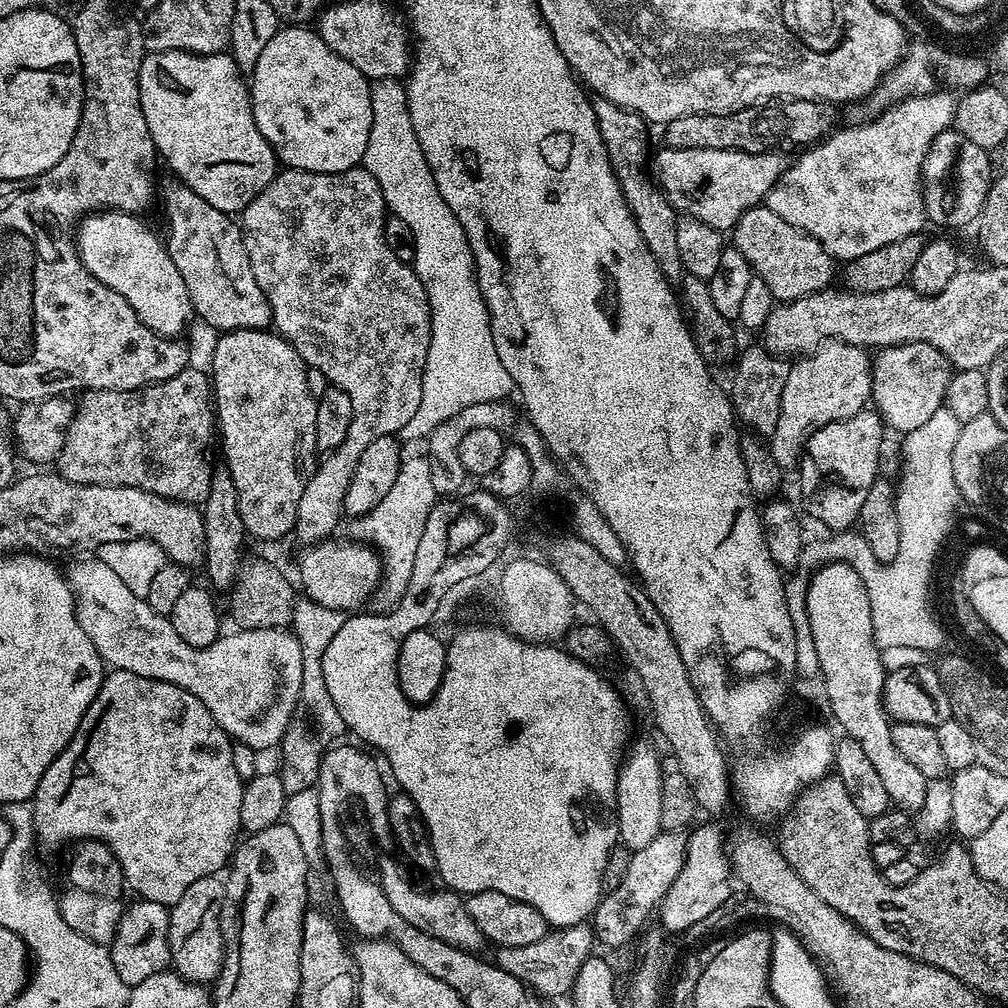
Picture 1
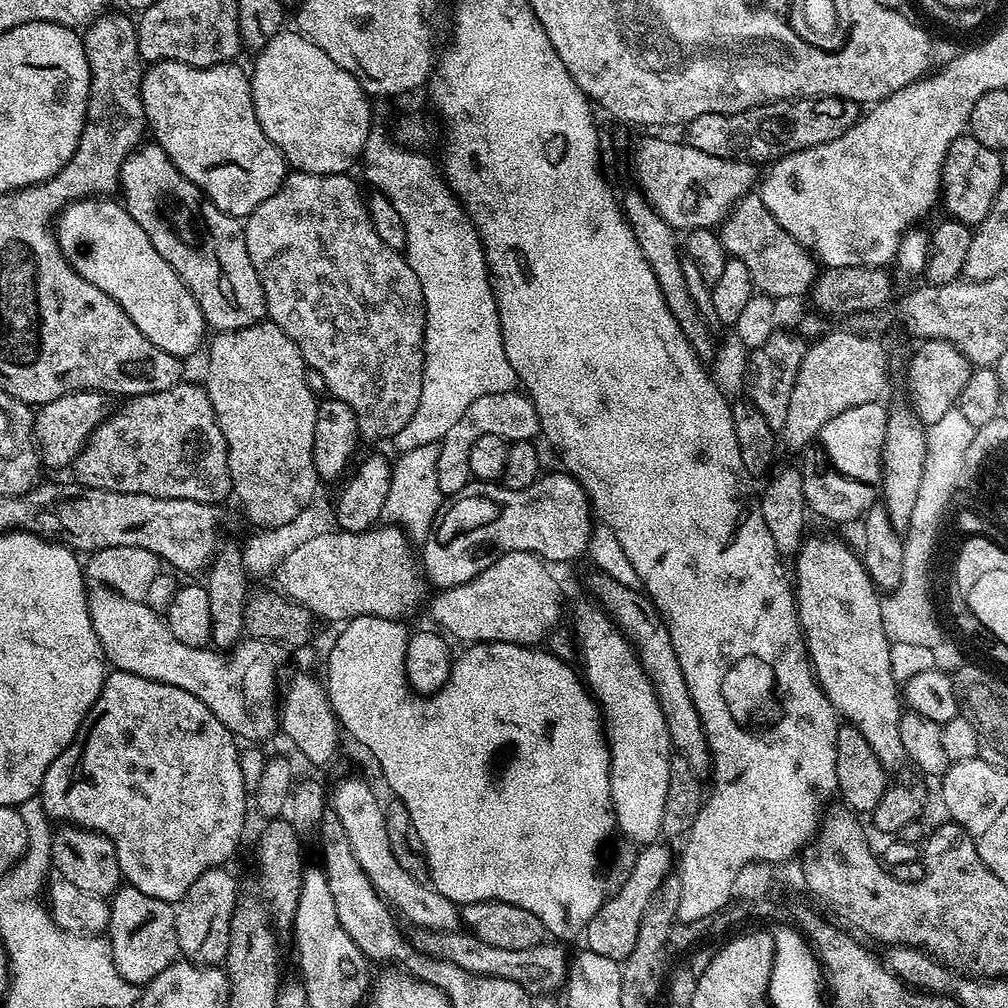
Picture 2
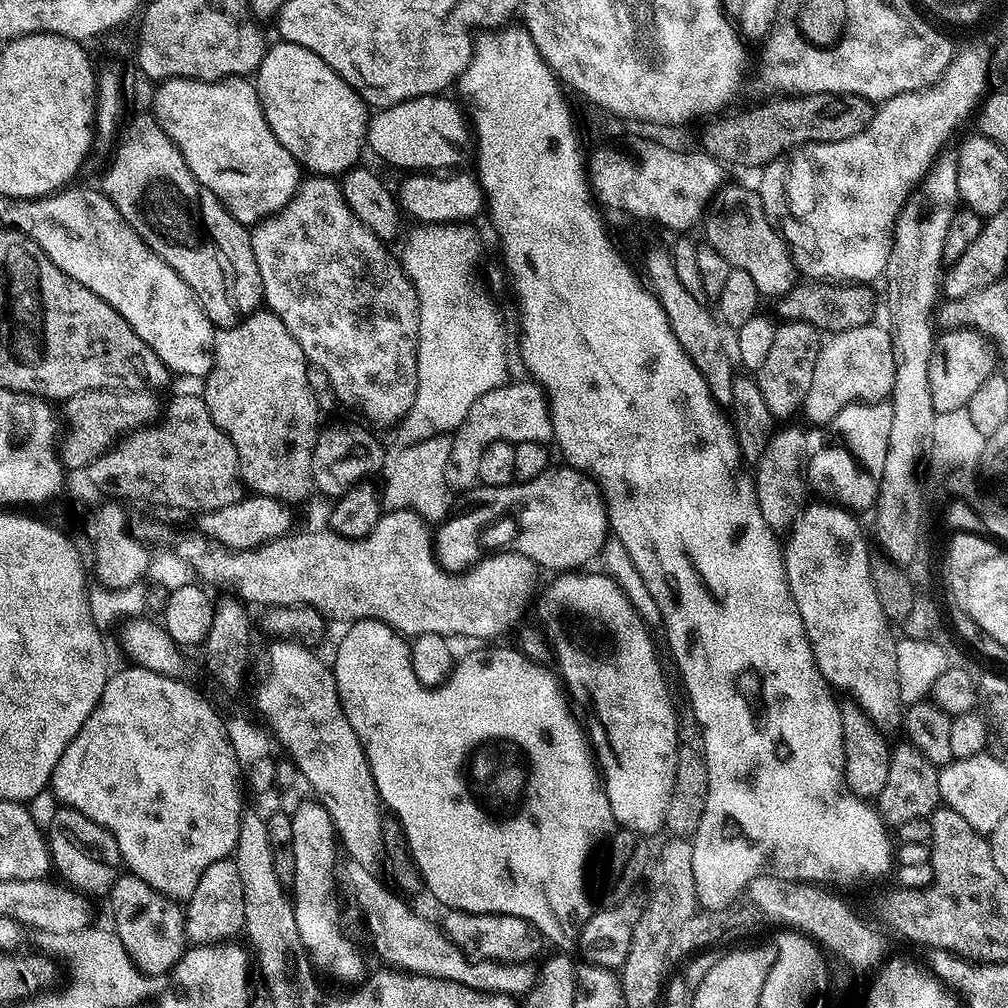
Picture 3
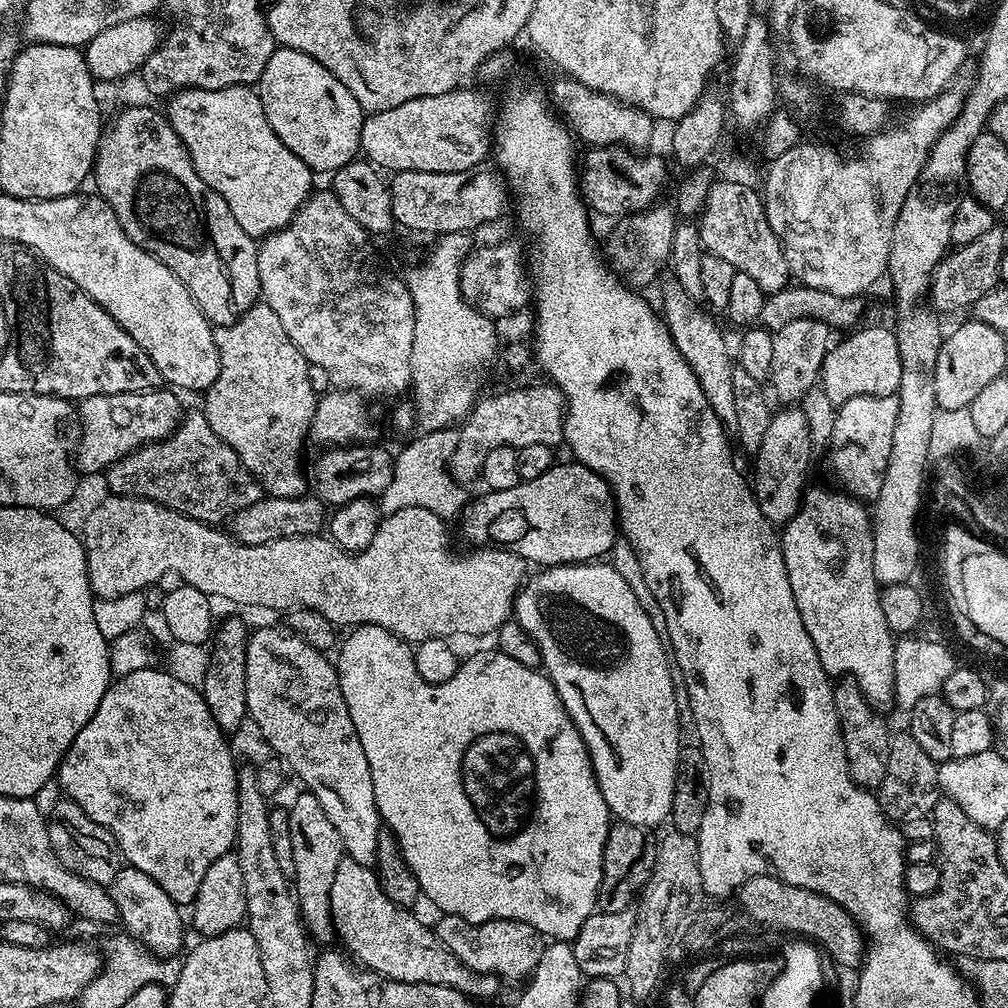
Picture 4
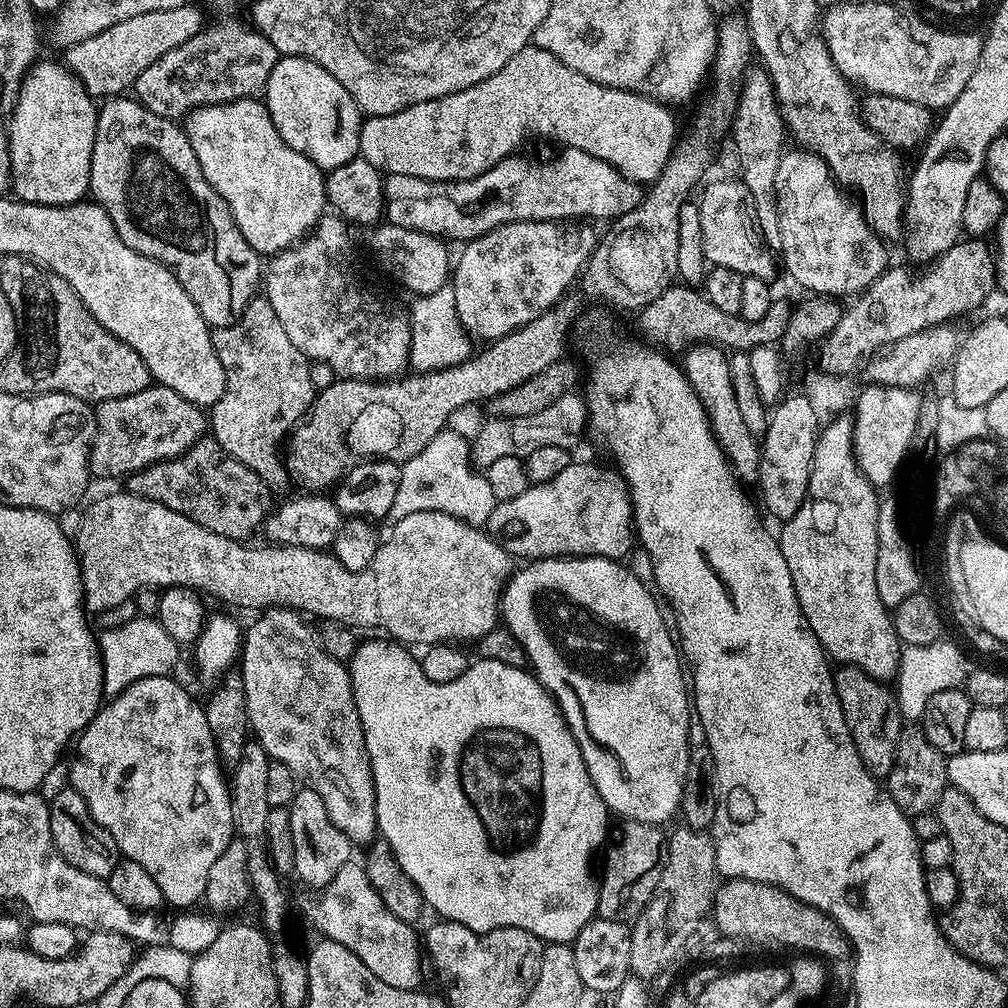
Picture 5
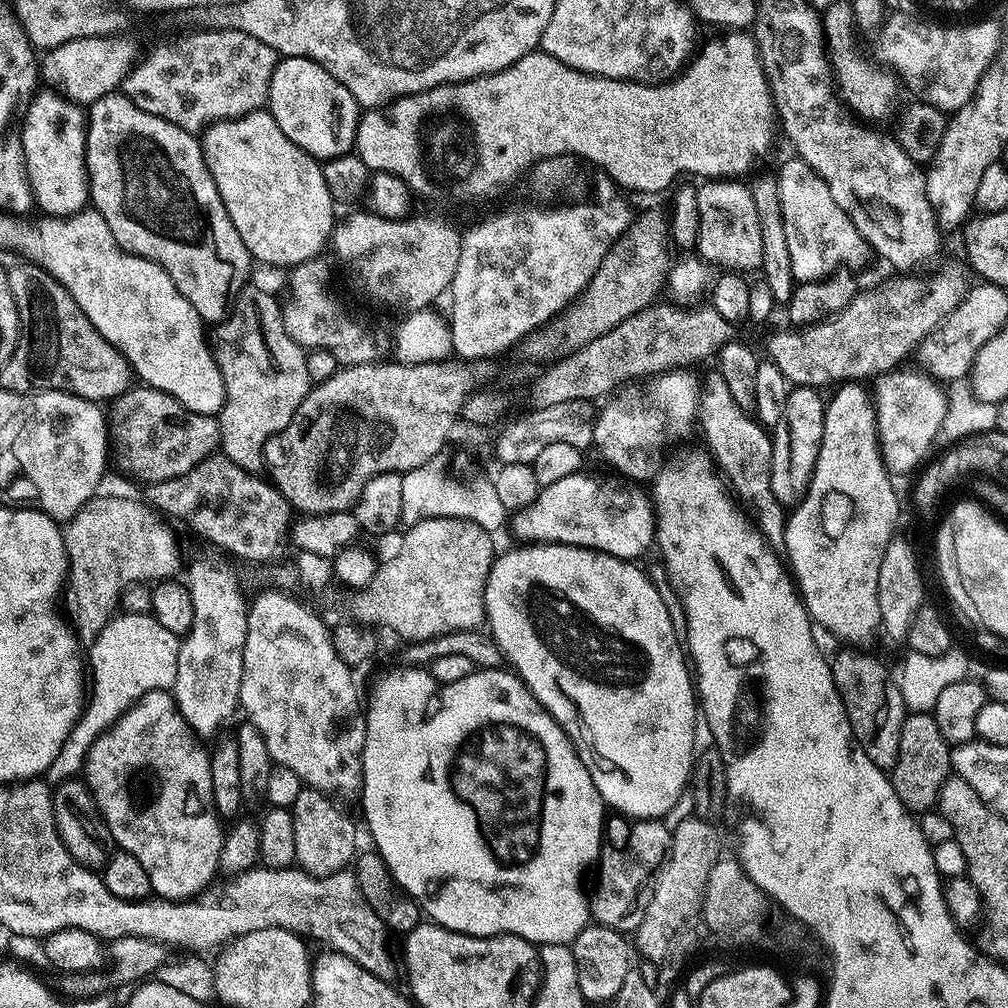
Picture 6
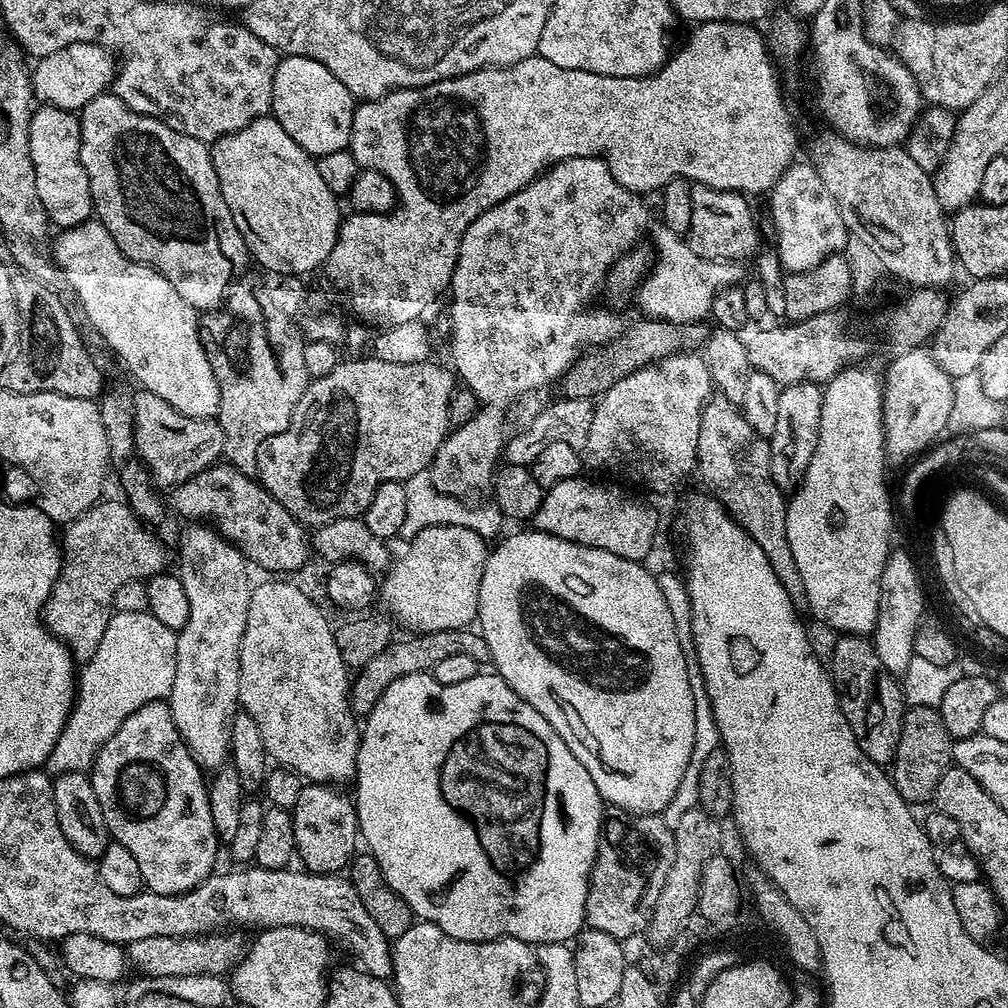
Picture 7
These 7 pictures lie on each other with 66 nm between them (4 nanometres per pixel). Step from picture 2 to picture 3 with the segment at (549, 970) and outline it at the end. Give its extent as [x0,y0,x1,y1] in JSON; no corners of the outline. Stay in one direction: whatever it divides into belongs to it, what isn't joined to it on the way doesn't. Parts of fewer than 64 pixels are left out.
[342,860,538,998]

